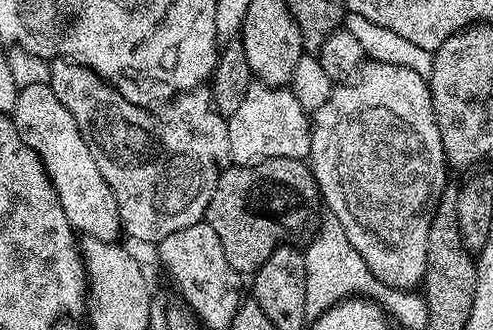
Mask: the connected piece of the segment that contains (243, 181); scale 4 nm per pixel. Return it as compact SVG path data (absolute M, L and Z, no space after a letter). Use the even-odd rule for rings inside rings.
M274 157L248 167L225 166L214 185L203 222L218 233L226 261L234 265L239 275L248 277L264 264L276 247L296 241L307 229L308 222L317 218L316 203L318 207L320 202L320 189L305 160Z

